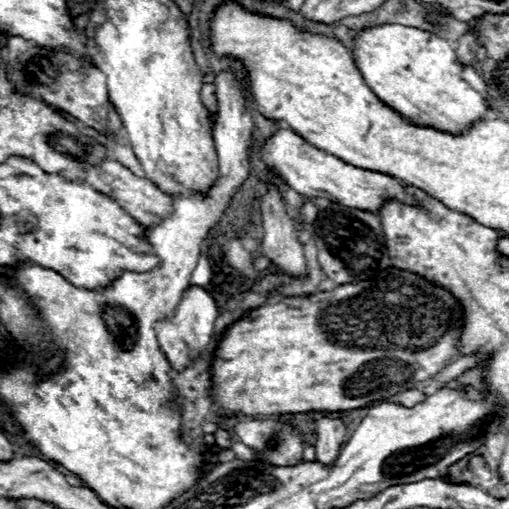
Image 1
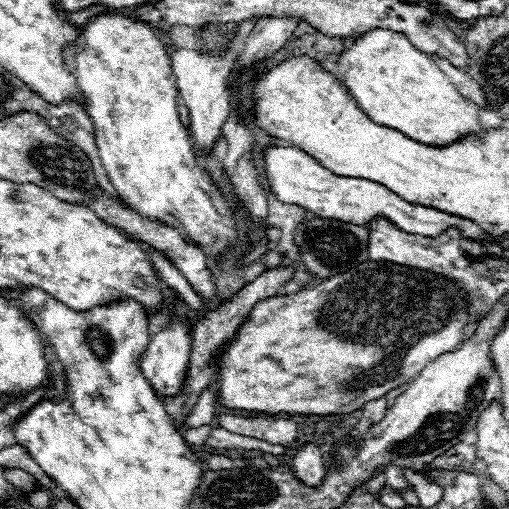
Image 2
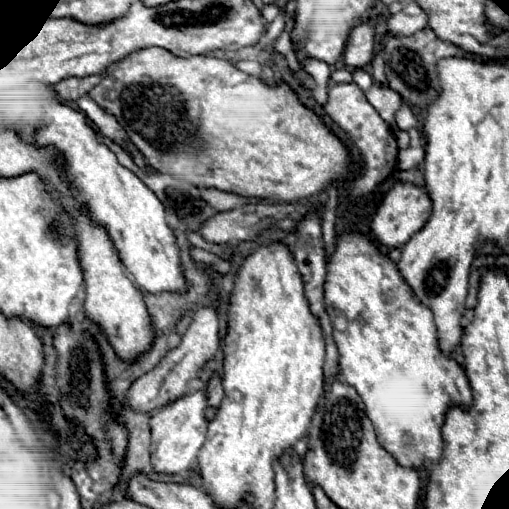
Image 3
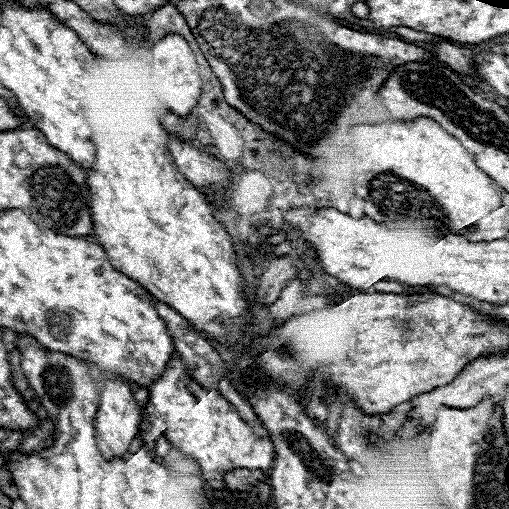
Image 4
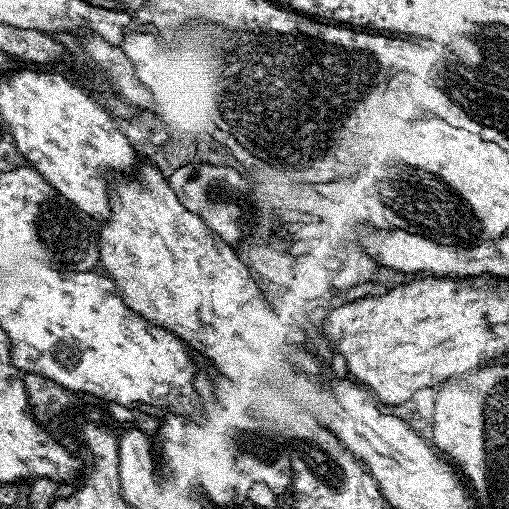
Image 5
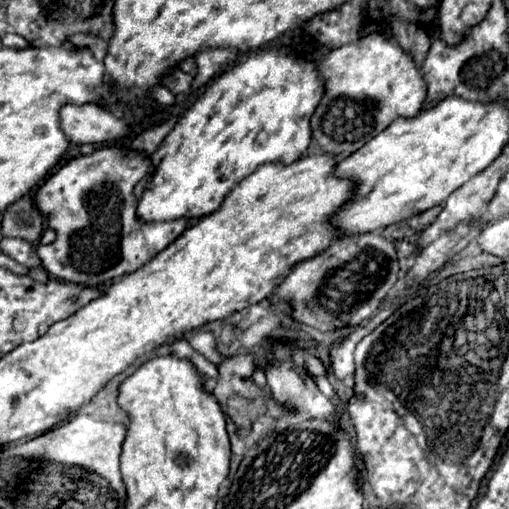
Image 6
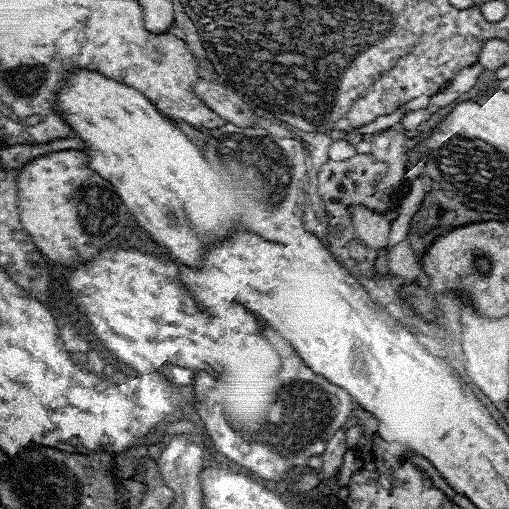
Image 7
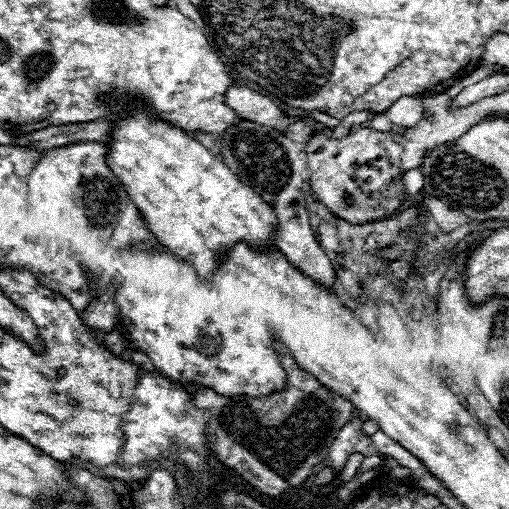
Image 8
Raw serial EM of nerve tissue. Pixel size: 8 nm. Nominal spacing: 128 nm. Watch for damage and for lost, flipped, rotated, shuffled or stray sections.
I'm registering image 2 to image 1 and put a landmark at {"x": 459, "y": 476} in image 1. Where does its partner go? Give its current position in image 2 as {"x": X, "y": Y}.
{"x": 441, "y": 473}

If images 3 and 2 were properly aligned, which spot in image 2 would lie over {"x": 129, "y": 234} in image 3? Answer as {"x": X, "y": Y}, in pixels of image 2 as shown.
{"x": 364, "y": 189}

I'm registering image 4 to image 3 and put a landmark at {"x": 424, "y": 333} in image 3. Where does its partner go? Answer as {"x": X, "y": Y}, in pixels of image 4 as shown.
{"x": 32, "y": 315}

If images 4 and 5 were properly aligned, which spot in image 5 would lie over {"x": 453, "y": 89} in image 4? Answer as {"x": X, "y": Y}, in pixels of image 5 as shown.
{"x": 447, "y": 70}

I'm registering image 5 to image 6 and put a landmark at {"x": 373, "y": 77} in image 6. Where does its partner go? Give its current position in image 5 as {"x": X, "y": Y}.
{"x": 24, "y": 229}

